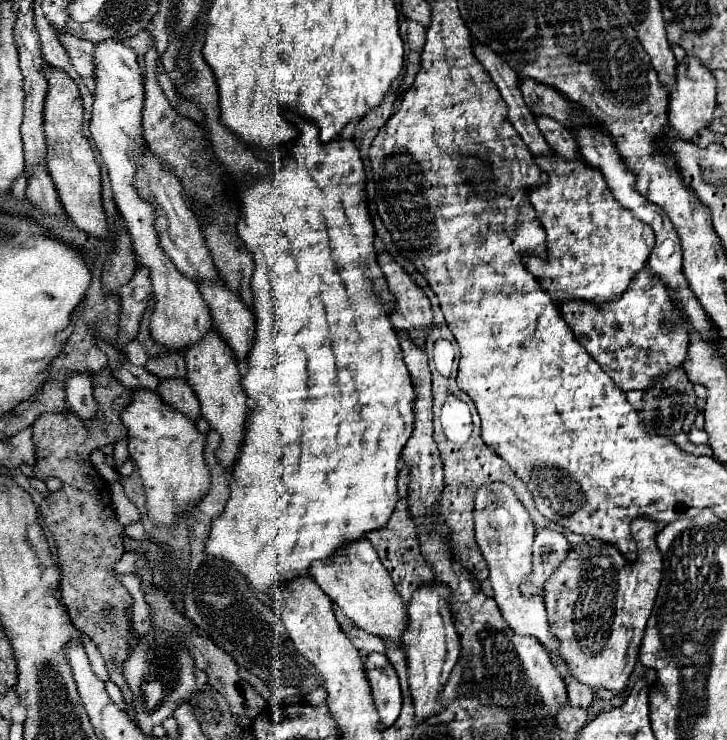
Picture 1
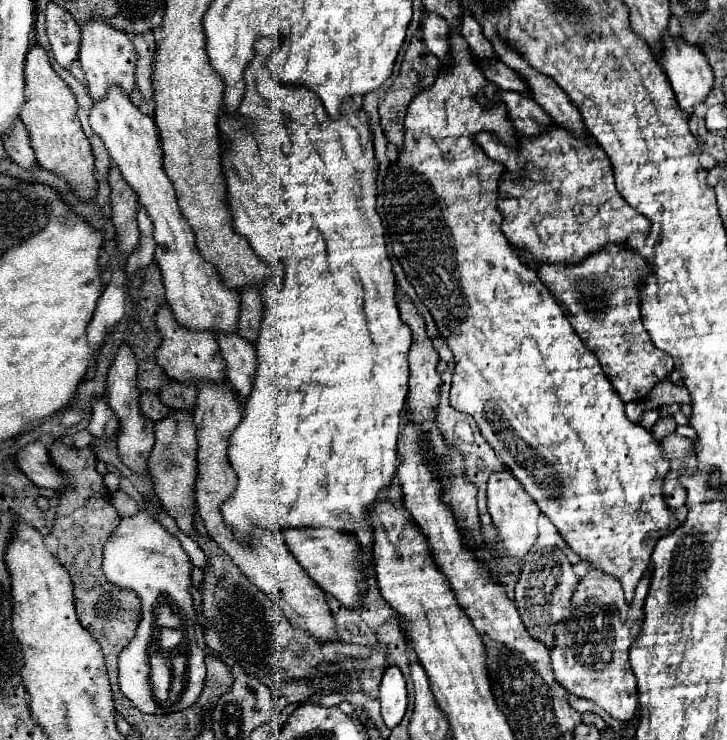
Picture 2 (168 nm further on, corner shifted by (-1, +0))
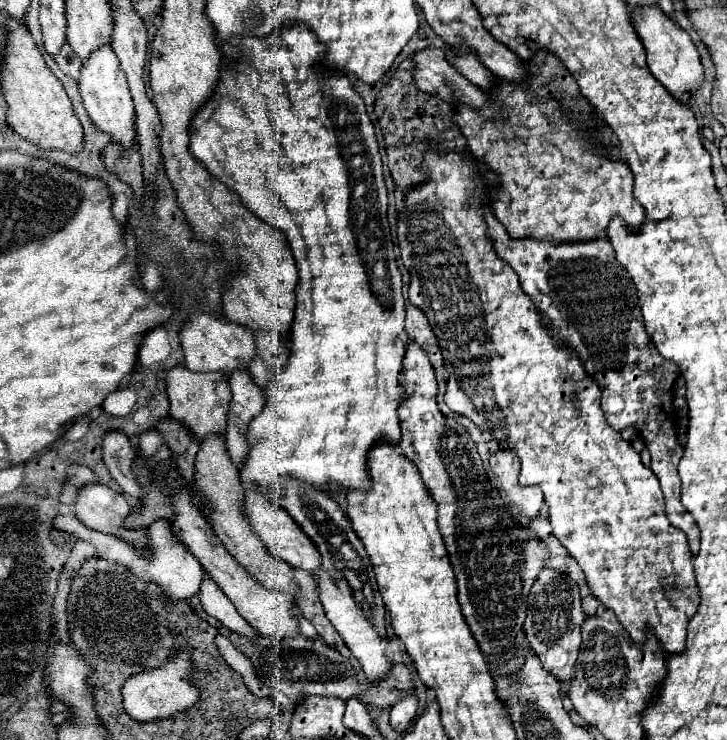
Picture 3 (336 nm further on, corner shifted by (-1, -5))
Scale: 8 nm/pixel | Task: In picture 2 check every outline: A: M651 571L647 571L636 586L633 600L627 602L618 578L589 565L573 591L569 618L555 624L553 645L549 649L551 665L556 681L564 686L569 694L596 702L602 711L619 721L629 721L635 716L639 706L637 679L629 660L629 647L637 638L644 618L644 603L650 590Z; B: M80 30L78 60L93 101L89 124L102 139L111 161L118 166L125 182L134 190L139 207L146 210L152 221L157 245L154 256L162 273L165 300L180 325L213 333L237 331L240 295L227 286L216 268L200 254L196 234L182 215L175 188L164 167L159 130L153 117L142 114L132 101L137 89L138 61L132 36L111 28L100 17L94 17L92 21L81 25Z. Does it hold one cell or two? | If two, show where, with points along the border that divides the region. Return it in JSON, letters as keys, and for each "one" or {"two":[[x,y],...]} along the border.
{"A":"one","B":{"two":[[131,100],[116,86],[113,86],[102,100],[93,103]]}}

